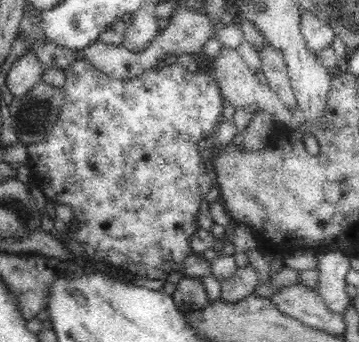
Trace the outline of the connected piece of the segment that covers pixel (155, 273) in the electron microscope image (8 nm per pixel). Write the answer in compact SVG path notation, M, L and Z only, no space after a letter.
M77 59L65 71L65 75L65 84L61 88L64 102L59 115L57 115L57 122L45 140L28 145L30 160L28 170L32 173L37 188L44 193L49 203L71 206L74 212L73 219L75 222L79 222L79 227L74 231L67 230L68 236L85 249L89 259L117 266L118 269L123 269L137 278L167 279L171 272L179 271L181 266L184 266L185 260L192 253L192 236L200 229L197 213L205 192L209 192L211 188L211 179L209 179L209 173L206 172L203 158L199 155L197 142L207 135L213 134L221 122L225 101L222 98L220 86L215 78L207 76L207 71L198 70L191 73L187 67L178 62L171 65L162 63L161 70L153 67L129 80L119 80L107 76L88 60Z

